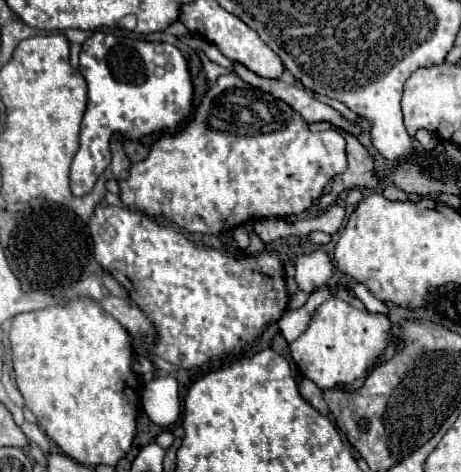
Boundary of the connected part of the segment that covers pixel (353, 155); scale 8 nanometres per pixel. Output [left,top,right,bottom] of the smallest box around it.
[313,123,379,213]

